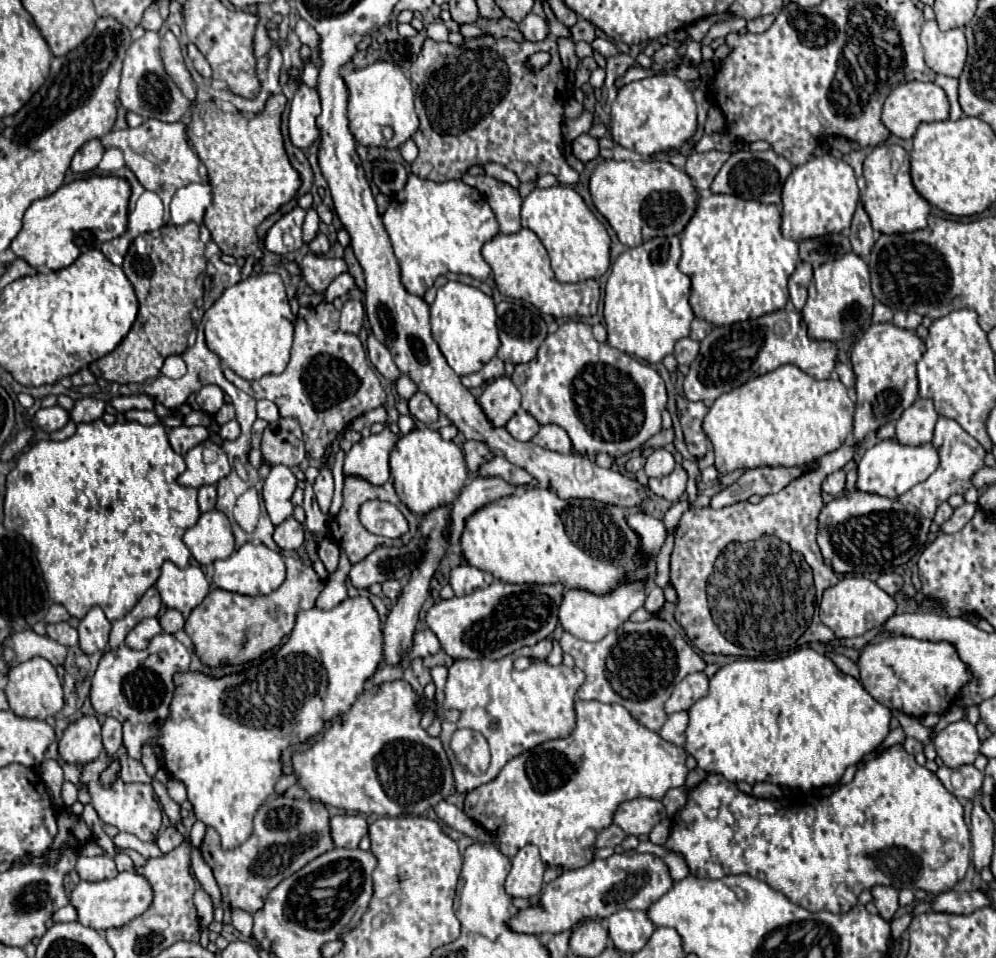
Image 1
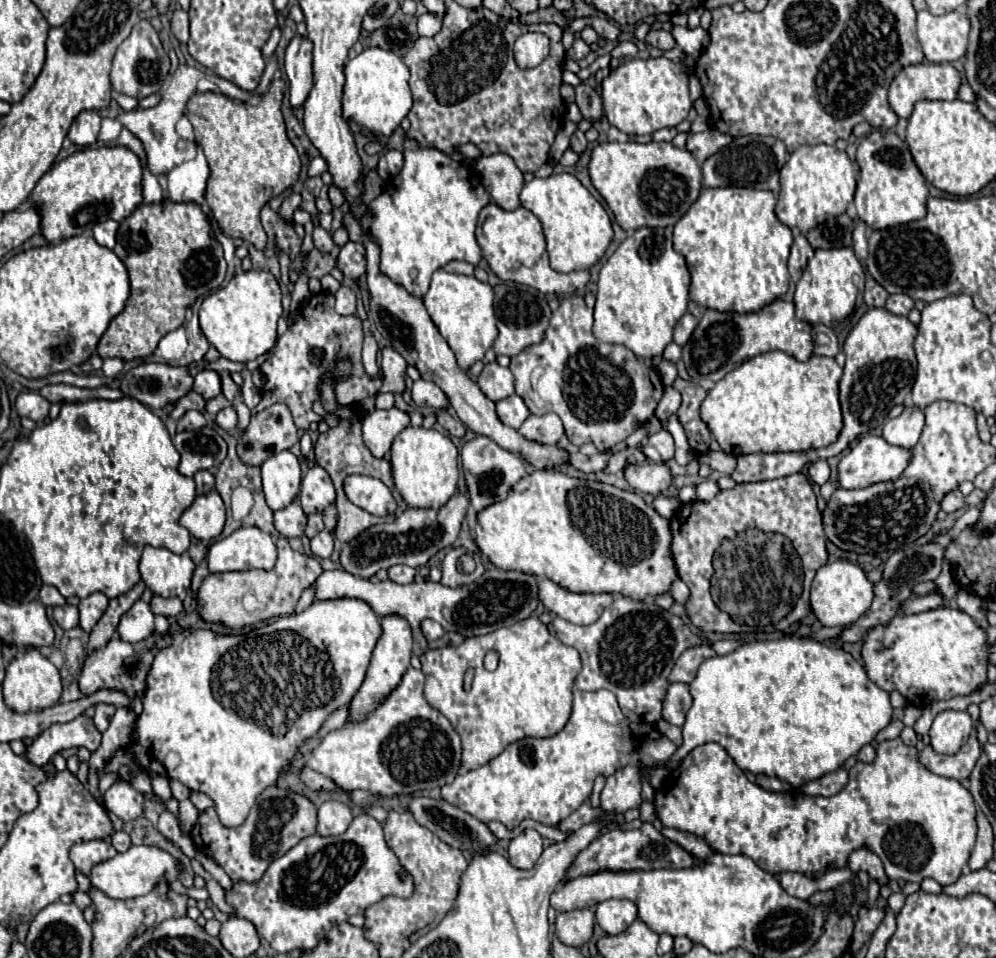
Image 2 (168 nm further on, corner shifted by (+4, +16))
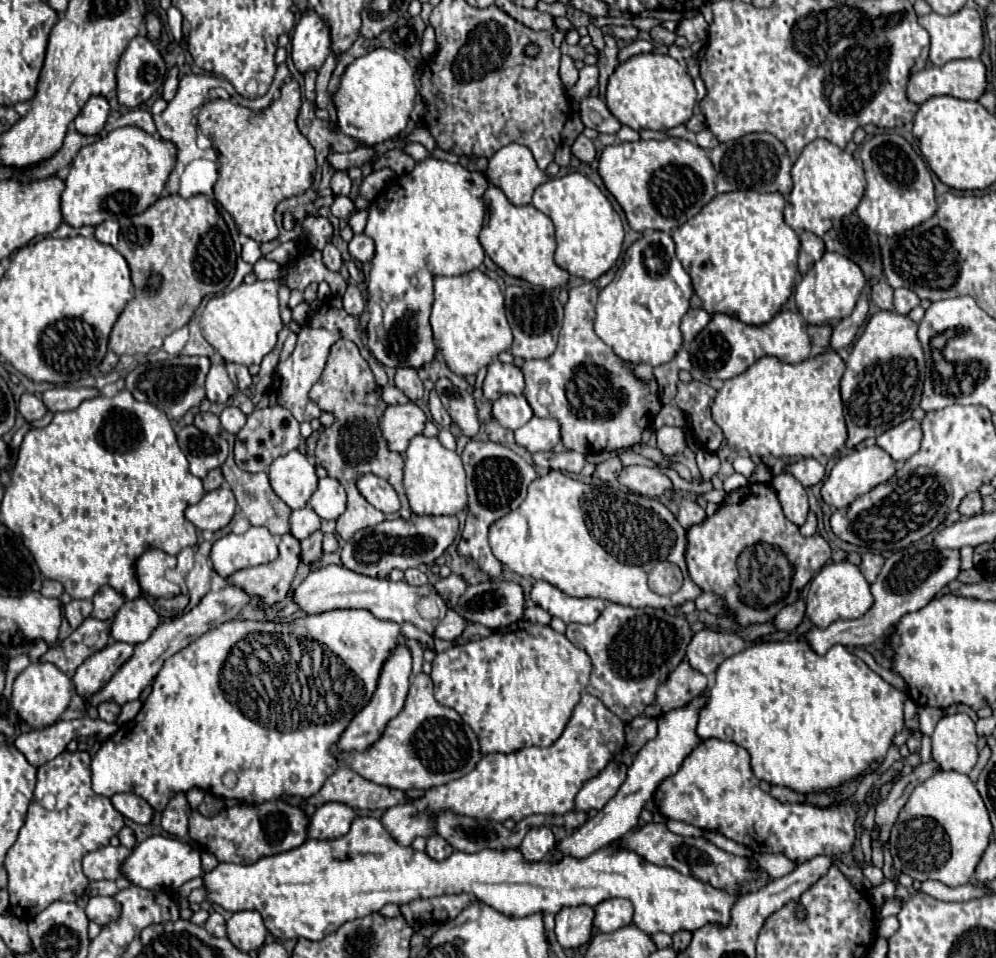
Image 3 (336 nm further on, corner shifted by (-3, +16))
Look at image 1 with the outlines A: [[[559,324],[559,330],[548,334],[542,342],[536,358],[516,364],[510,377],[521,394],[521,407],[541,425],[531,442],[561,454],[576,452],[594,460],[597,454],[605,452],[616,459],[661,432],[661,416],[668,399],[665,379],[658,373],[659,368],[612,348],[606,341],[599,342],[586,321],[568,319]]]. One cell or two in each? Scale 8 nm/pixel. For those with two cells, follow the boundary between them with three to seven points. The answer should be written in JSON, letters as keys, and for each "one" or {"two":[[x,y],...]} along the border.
{"A":{"two":[[541,425],[547,423],[558,425],[570,439],[573,451]]}}

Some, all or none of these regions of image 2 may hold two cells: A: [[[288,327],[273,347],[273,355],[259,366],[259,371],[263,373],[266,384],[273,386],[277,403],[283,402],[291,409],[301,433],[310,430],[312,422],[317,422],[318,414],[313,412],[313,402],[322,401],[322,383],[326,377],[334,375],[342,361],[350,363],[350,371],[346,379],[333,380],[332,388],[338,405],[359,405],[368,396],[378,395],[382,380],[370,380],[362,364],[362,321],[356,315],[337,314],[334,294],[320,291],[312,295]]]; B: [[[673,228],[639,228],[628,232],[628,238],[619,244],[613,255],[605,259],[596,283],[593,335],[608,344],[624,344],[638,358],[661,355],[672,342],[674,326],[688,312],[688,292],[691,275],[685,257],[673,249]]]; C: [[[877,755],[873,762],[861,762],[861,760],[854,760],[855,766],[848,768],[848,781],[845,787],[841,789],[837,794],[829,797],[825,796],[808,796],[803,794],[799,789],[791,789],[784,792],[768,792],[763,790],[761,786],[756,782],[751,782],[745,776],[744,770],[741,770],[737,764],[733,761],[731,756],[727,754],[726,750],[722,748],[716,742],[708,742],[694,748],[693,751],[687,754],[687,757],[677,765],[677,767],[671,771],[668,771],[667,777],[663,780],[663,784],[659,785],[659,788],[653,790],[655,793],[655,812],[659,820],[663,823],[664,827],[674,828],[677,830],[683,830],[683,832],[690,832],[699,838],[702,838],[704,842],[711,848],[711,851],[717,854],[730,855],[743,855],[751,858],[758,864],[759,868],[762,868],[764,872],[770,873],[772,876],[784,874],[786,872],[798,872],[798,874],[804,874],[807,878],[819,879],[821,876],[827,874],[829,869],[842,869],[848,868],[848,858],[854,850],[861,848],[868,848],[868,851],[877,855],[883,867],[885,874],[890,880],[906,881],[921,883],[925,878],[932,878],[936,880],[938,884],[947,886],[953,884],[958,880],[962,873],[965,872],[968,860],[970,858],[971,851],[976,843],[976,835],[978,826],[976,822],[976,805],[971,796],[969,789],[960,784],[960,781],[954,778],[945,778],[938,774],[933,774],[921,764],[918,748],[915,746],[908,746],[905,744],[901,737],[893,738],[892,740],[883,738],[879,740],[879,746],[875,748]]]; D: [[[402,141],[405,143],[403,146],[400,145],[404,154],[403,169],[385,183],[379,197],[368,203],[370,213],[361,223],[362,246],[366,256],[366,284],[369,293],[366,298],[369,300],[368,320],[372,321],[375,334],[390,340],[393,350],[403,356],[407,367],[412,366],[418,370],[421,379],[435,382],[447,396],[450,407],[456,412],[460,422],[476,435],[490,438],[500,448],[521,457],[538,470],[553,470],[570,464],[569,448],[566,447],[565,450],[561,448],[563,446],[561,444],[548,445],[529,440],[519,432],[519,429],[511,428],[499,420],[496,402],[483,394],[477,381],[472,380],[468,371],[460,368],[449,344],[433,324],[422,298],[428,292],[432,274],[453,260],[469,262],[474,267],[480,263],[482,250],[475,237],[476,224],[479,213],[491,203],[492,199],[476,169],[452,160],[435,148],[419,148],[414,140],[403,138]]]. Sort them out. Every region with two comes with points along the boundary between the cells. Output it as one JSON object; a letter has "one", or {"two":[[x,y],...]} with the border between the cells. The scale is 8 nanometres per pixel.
{"A":"one","B":"one","C":"one","D":{"two":[[362,229],[368,229],[378,244],[380,270],[411,293],[421,297]]}}

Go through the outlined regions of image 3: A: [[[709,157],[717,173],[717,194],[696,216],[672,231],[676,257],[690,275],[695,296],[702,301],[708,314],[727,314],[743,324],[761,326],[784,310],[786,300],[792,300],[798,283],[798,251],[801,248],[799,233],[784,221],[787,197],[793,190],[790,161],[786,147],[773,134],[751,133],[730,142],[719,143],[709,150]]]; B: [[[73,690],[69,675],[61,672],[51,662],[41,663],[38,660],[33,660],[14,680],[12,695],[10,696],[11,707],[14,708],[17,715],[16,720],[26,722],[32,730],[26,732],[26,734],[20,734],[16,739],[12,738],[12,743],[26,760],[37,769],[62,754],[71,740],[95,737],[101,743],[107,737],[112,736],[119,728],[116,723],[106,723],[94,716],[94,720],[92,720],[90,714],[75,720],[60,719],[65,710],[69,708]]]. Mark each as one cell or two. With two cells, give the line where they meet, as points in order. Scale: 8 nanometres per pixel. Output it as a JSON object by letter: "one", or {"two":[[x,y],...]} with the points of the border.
{"A":{"two":[[717,193],[737,189],[753,189],[761,192],[779,191],[786,197]]},"B":{"two":[[60,719],[41,728],[32,729]]}}

